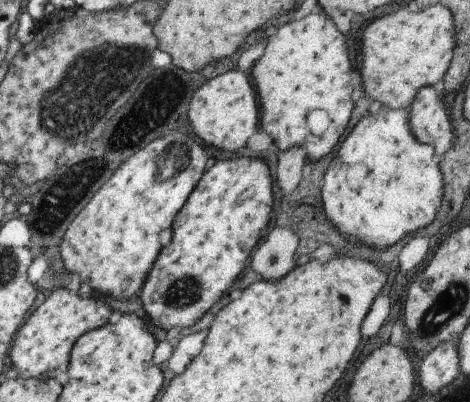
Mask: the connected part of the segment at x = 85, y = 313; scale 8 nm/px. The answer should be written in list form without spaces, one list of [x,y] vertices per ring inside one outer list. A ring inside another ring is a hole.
[[[59,288],[45,298],[42,304],[27,316],[27,320],[15,331],[15,340],[9,348],[9,362],[22,379],[39,378],[62,381],[65,377],[70,348],[84,333],[107,324],[111,308],[107,305],[70,293]]]

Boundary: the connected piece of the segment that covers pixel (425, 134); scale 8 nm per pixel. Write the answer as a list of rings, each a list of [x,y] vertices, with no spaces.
[[[421,87],[408,106],[409,130],[421,144],[433,146],[435,155],[445,154],[454,139],[448,118],[448,102],[432,87]]]

